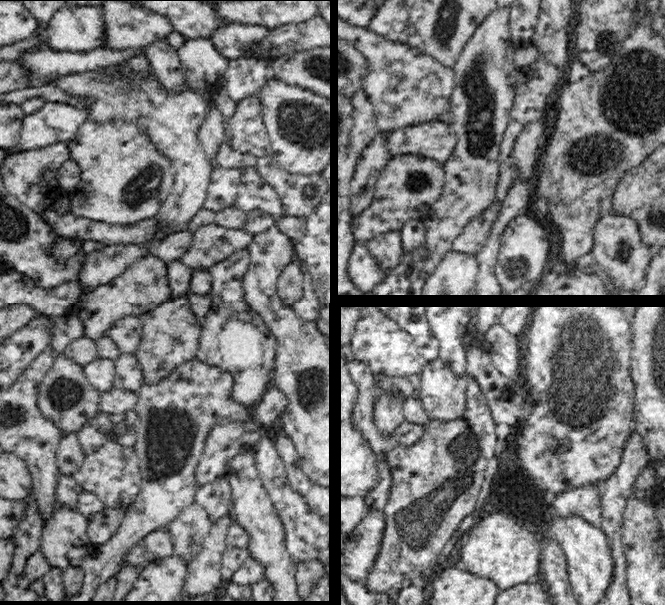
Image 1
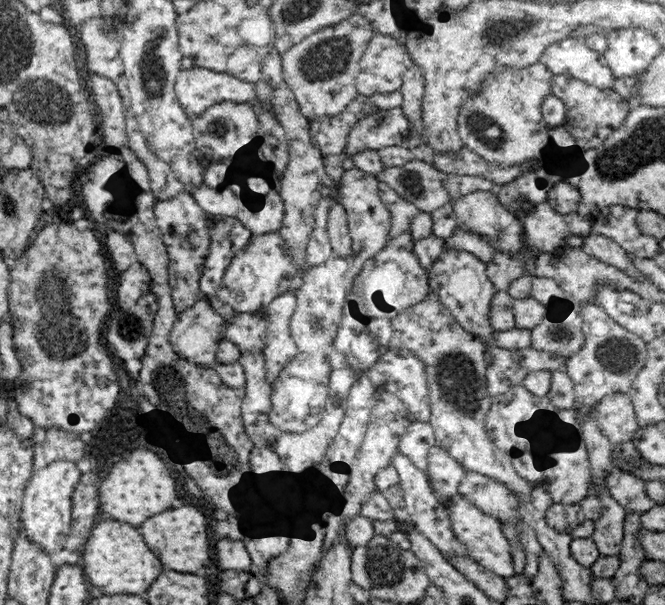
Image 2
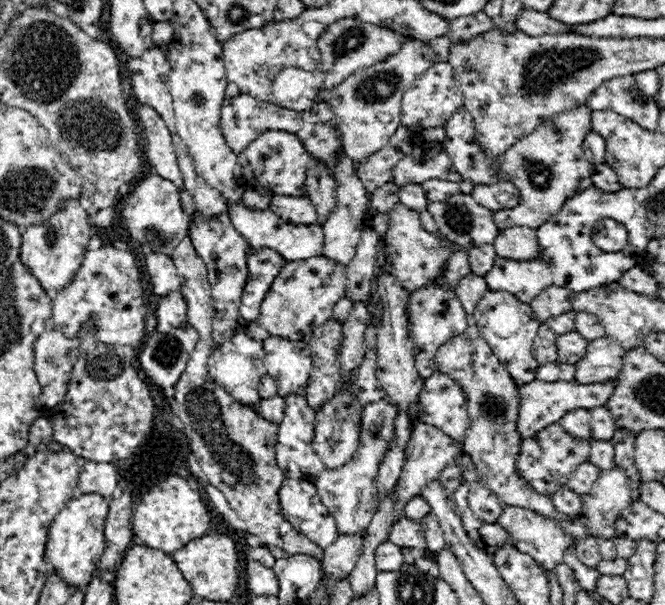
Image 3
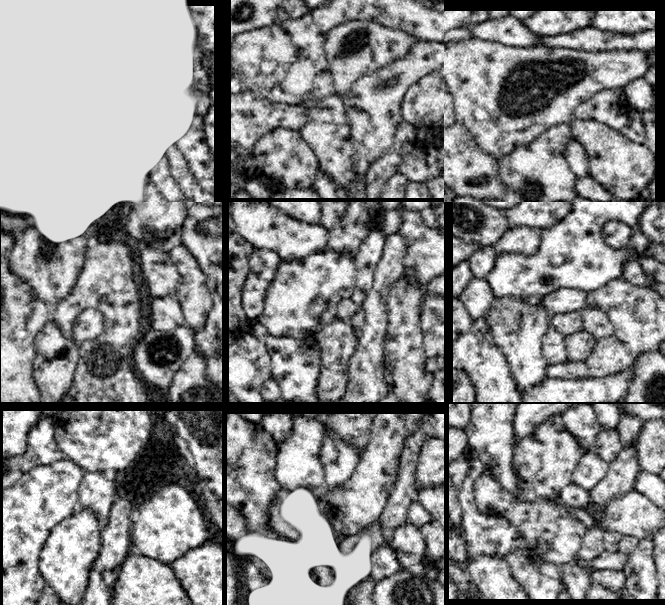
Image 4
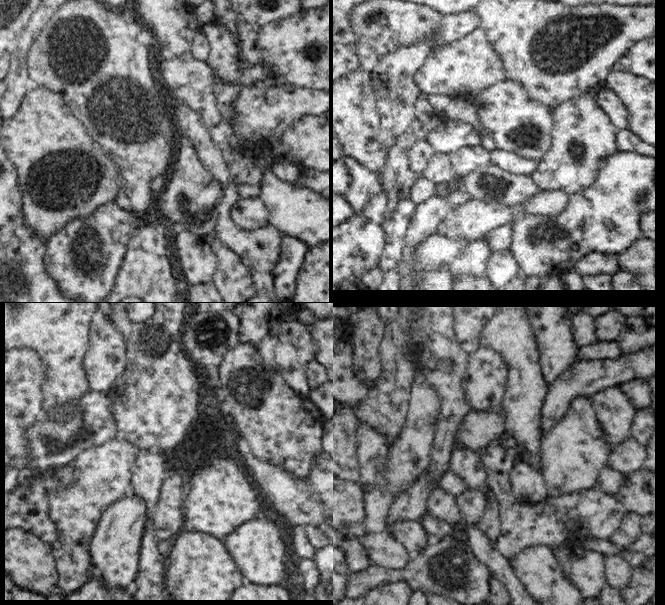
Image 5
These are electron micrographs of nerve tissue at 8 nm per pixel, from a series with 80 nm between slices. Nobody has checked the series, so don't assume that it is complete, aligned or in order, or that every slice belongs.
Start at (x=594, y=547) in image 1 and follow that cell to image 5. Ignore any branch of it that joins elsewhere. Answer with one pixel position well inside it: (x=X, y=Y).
(x=116, y=548)

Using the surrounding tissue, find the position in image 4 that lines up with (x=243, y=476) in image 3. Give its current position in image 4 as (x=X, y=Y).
(x=248, y=486)

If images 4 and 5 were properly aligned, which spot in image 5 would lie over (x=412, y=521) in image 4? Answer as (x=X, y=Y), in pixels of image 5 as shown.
(x=449, y=493)

